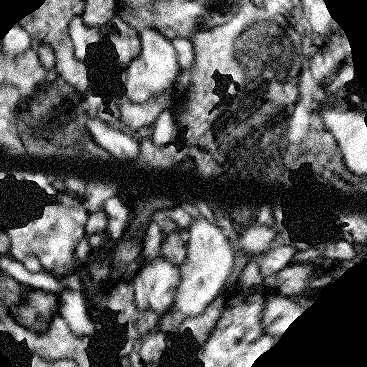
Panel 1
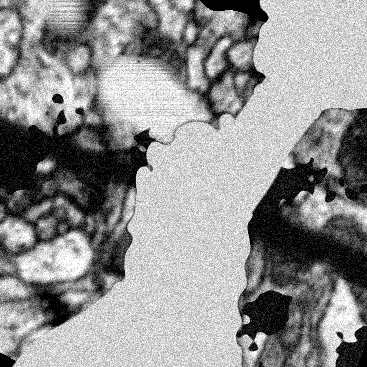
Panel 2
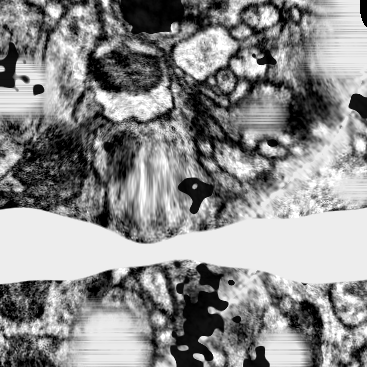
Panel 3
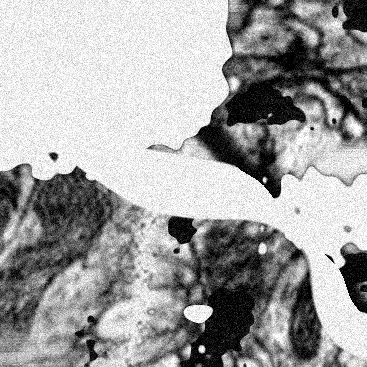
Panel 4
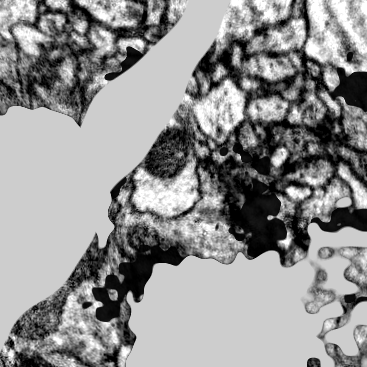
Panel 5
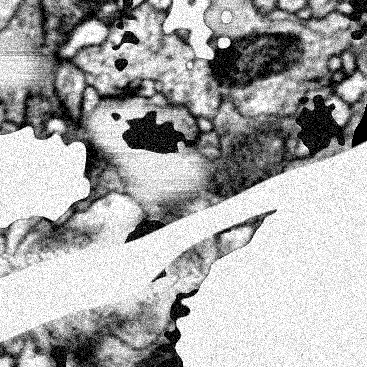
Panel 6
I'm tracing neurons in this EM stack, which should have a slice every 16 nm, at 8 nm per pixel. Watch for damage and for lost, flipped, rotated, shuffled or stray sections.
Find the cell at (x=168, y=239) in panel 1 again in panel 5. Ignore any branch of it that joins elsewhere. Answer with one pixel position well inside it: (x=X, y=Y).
(x=246, y=136)

